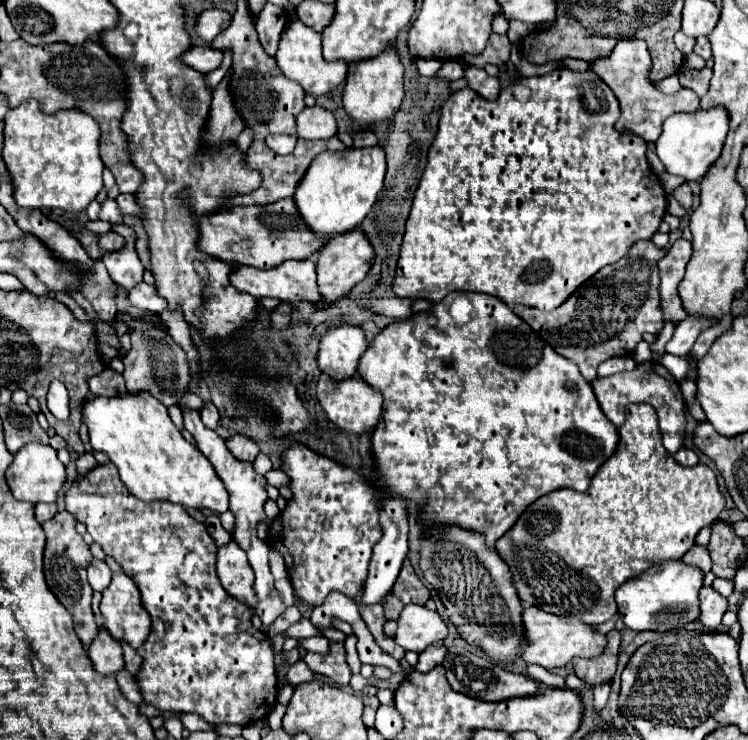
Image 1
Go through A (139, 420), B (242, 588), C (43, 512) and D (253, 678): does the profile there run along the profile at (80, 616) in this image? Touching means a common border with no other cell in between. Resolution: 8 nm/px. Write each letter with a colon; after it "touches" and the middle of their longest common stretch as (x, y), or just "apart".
A: apart
B: apart
C: touches (48, 519)
D: touches (71, 515)

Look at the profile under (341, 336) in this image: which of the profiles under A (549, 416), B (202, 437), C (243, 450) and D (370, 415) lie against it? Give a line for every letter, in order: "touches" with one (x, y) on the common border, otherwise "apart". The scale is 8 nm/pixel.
A: touches (361, 356)
B: apart
C: apart
D: touches (334, 379)

